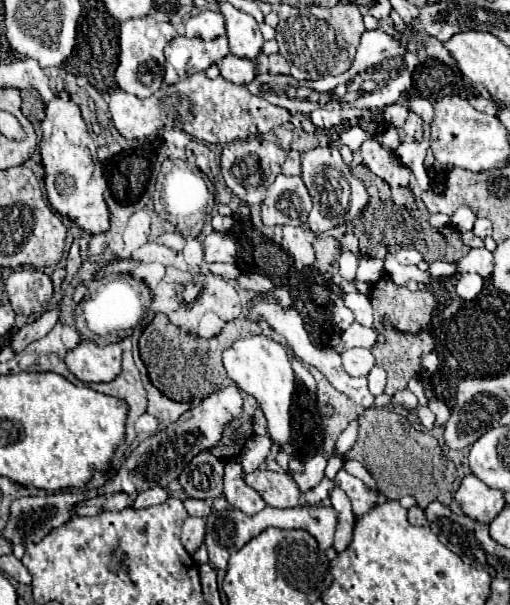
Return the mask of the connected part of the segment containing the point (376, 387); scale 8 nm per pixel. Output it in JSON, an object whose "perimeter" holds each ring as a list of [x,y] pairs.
{"perimeter":[[[375,365],[371,372],[367,374],[369,380],[369,391],[376,397],[384,393],[387,373],[384,368]]]}

